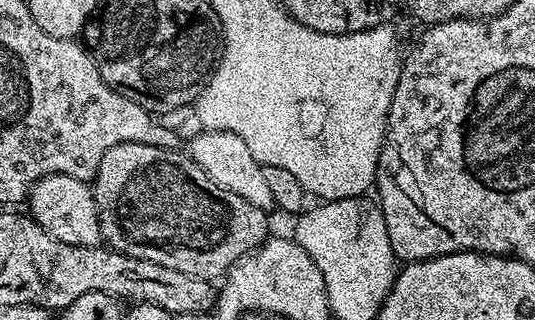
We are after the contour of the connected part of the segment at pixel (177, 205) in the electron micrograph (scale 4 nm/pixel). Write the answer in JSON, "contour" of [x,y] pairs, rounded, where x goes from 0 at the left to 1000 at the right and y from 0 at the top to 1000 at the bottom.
{"contour":[[[219,450],[209,456],[209,469],[202,469],[194,481],[194,494],[183,522],[183,541],[176,547],[172,566],[176,628],[183,647],[183,678],[191,697],[191,747],[211,784],[228,788],[234,800],[262,806],[277,819],[292,819],[299,831],[314,831],[314,844],[336,844],[336,856],[351,856],[376,875],[400,881],[409,869],[421,866],[422,853],[447,813],[458,813],[467,791],[480,788],[497,759],[507,734],[505,700],[497,691],[501,675],[499,666],[488,663],[479,644],[471,644],[471,631],[456,631],[456,619],[449,619],[441,606],[404,581],[404,569],[396,569],[396,556],[389,556],[385,534],[364,500],[355,497],[353,484],[342,478],[338,488],[336,478],[338,472],[333,469],[293,463],[275,450]]]}

